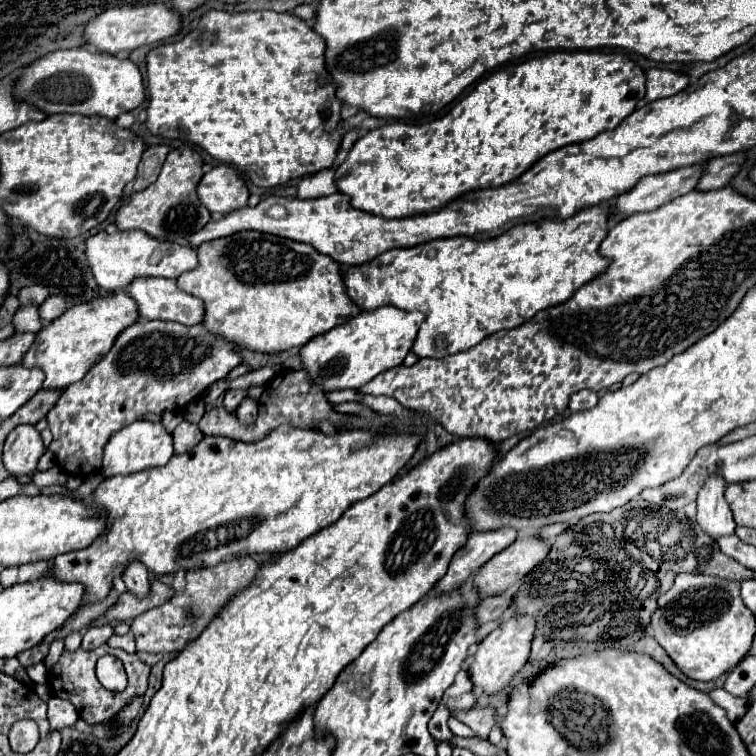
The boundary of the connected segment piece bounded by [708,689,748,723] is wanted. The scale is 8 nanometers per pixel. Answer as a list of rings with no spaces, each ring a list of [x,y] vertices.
[[[714,689],[714,691],[710,691],[708,695],[710,695],[710,699],[712,699],[716,705],[720,705],[720,707],[728,713],[728,719],[730,719],[732,723],[736,723],[736,721],[746,713],[746,709],[748,709],[748,699],[744,699],[744,697],[734,697],[734,695],[730,695],[728,691],[724,691],[724,689]]]

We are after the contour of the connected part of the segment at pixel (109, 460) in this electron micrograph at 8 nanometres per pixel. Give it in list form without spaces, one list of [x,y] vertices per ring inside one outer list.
[[[136,421],[122,431],[114,433],[114,437],[108,441],[104,451],[104,467],[102,473],[106,477],[112,475],[130,475],[148,467],[160,467],[170,461],[174,455],[172,449],[172,435],[162,427],[162,423],[150,423],[150,421]]]

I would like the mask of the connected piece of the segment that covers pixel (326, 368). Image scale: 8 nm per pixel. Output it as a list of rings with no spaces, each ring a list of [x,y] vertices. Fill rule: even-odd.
[[[392,305],[378,307],[378,311],[362,311],[360,315],[348,319],[346,323],[330,329],[326,335],[316,337],[312,343],[306,343],[302,347],[300,355],[306,365],[306,373],[314,385],[322,383],[324,391],[358,389],[372,381],[376,375],[402,365],[424,319],[426,315],[418,311],[402,311]]]

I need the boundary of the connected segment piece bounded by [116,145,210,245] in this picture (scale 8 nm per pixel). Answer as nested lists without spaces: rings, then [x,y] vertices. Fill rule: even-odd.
[[[182,145],[166,157],[158,179],[144,191],[134,193],[132,199],[116,213],[118,229],[140,229],[160,241],[176,241],[186,245],[186,237],[200,231],[210,221],[210,211],[200,203],[196,185],[202,179],[202,157],[190,145]]]

